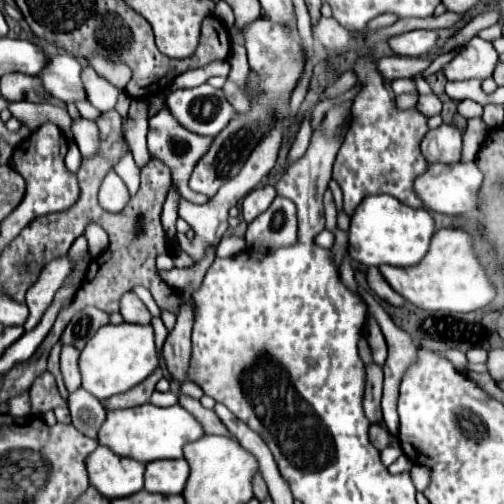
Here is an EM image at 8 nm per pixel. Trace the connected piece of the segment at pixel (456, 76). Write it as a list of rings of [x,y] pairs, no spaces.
[[[474,37],[448,65],[444,65],[444,75],[448,81],[464,79],[488,79],[496,67],[498,53],[490,41]]]

